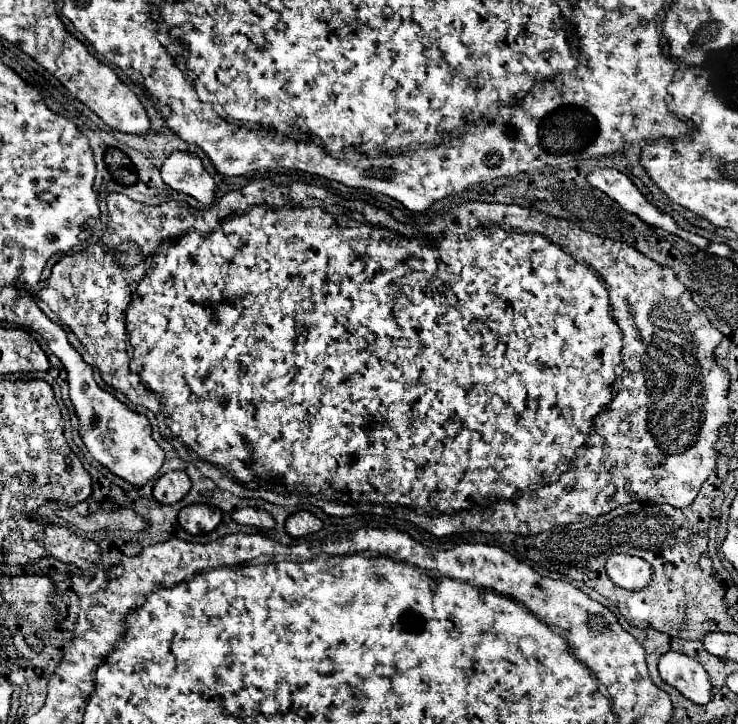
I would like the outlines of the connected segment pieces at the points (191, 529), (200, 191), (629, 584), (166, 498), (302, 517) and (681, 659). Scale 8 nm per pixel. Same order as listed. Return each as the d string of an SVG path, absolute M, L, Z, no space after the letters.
M187 505L179 511L179 525L181 529L185 529L191 535L203 535L203 533L211 533L219 523L221 523L223 513L217 507L209 507L209 505Z
M171 153L161 167L161 177L169 187L195 197L199 203L211 205L215 201L215 179L195 153Z
M611 555L607 559L607 575L609 579L623 589L639 591L651 583L653 567L647 565L645 559L633 555Z
M171 471L157 479L153 487L153 497L159 503L177 503L181 501L191 489L191 481L185 471Z
M297 511L285 521L285 531L291 537L303 537L317 533L323 527L323 523L309 511Z
M669 651L659 659L659 673L667 685L675 687L689 701L699 705L709 703L711 699L709 675L703 669L703 665L699 665L695 659L683 653Z

